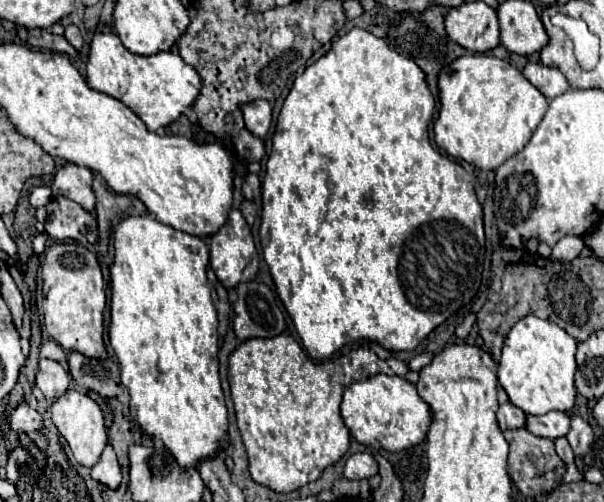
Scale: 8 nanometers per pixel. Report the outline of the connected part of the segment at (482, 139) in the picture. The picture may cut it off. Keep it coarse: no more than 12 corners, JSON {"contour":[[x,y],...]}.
{"contour":[[468,54],[440,72],[434,142],[496,170],[548,100],[510,62]]}

